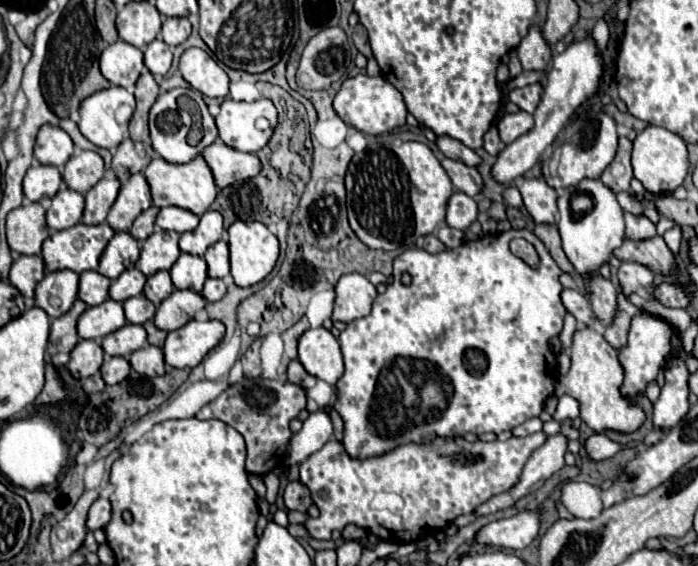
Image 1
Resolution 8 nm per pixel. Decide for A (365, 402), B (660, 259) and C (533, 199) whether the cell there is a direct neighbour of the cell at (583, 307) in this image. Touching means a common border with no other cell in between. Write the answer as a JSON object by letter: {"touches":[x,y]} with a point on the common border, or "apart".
{"A":{"touches":[562,302]},"B":"apart","C":"apart"}

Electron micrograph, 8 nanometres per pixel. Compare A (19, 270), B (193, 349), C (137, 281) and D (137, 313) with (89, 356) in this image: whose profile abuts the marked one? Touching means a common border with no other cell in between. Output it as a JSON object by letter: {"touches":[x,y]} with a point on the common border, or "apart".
{"A":"apart","B":"apart","C":"apart","D":"apart"}

